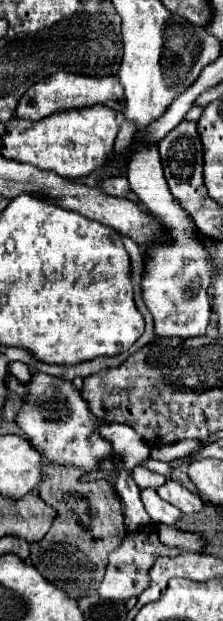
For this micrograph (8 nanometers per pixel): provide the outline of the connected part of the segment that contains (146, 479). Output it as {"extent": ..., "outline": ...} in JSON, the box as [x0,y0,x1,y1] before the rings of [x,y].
{"extent":[133,466,167,488],"outline":[[[135,466],[133,470],[133,478],[137,482],[139,488],[145,488],[145,486],[153,486],[153,488],[159,488],[163,482],[167,482],[167,476],[163,474],[155,474],[155,472],[149,472],[141,466]]]}

